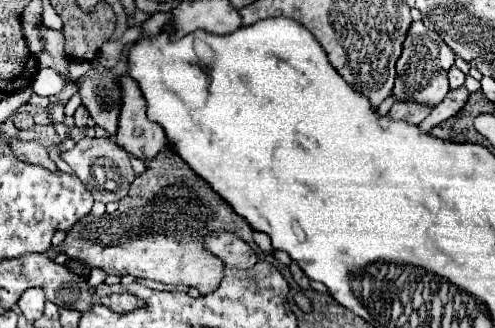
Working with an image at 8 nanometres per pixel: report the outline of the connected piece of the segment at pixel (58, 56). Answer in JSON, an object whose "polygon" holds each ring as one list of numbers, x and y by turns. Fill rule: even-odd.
{"polygon":[[43,22,37,24,37,30,39,30,39,36,43,40,43,50,41,50,41,54,37,54,37,66,39,68,51,66,57,72,67,74,69,58,67,58,67,54,63,50,63,44,65,44,63,30,53,30,53,28,45,26]]}

